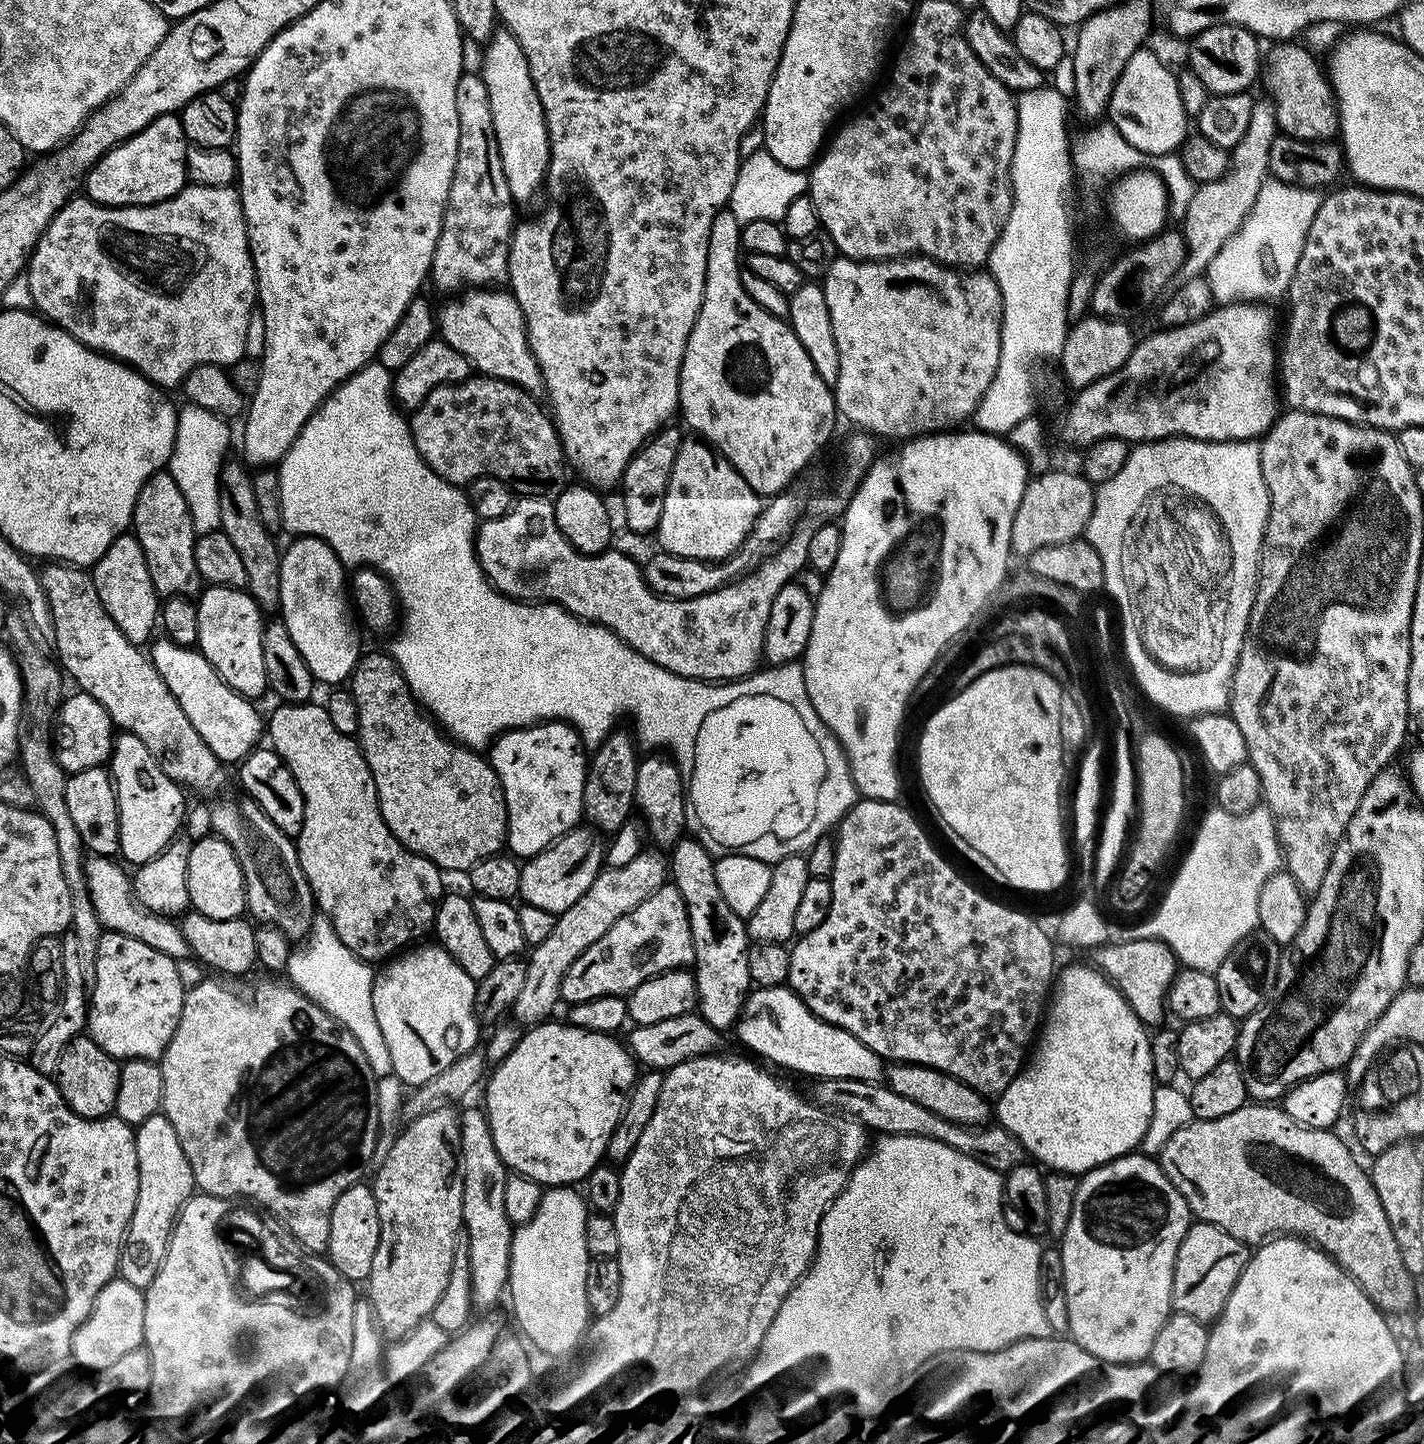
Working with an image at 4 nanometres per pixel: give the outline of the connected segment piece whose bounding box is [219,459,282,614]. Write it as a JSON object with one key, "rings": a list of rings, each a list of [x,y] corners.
{"rings":[[[229,459],[220,470],[220,526],[219,531],[230,538],[234,550],[242,558],[242,567],[246,569],[247,592],[259,605],[261,613],[272,614],[280,605],[280,557],[281,549],[276,549],[277,537],[262,526],[262,518],[258,514],[258,502],[254,502],[252,476],[249,469],[239,459]]]}

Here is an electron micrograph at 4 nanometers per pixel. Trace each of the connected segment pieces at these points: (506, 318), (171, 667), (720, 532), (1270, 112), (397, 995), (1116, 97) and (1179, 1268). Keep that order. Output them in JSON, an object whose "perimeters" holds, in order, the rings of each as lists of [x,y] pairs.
{"perimeters":[[[[485,286],[461,291],[449,300],[452,301],[438,312],[439,335],[447,344],[454,346],[458,354],[465,356],[479,375],[517,384],[533,394],[543,389],[544,379],[528,345],[528,327],[522,308],[511,291]]],[[[167,638],[158,640],[150,648],[151,662],[158,674],[162,674],[162,682],[170,686],[170,694],[178,698],[178,706],[182,706],[186,718],[190,718],[190,726],[198,730],[202,742],[210,746],[212,753],[221,762],[239,762],[249,756],[253,748],[261,743],[262,733],[266,728],[262,716],[260,720],[252,705],[255,703],[230,687],[195,647],[183,648]]],[[[703,438],[681,439],[678,458],[674,458],[674,470],[666,490],[666,506],[662,506],[660,525],[656,527],[655,539],[660,539],[659,547],[665,552],[705,562],[719,562],[734,555],[744,539],[752,533],[752,528],[760,516],[761,497],[738,474],[736,467],[725,456],[720,455],[707,440]]],[[[1257,99],[1252,105],[1246,134],[1242,134],[1238,146],[1230,149],[1228,173],[1214,182],[1199,185],[1184,210],[1182,231],[1186,242],[1186,258],[1176,275],[1177,281],[1204,276],[1214,258],[1218,258],[1218,250],[1222,250],[1222,246],[1226,246],[1226,242],[1234,238],[1242,222],[1246,222],[1258,198],[1258,190],[1262,190],[1264,181],[1269,179],[1270,145],[1276,135],[1278,135],[1278,125],[1271,100]]],[[[421,943],[416,946],[421,948],[413,947],[389,959],[381,967],[385,968],[375,973],[373,982],[374,1014],[377,1015],[387,1049],[390,1050],[390,1061],[393,1063],[391,1075],[397,1076],[400,1083],[405,1086],[419,1086],[430,1082],[430,1078],[442,1074],[446,1066],[450,1066],[455,1060],[477,1047],[476,1039],[482,1031],[476,1018],[476,1011],[472,1009],[476,981],[470,978],[470,974],[466,974],[466,970],[462,970],[462,966],[458,966],[458,962],[454,962],[452,955],[441,948],[439,943],[431,943]]],[[[1147,50],[1134,53],[1130,62],[1126,62],[1112,91],[1106,116],[1130,146],[1149,157],[1175,153],[1190,132],[1190,117],[1182,110],[1174,72]]],[[[1193,1223],[1182,1246],[1178,1246],[1172,1287],[1173,1309],[1182,1314],[1190,1314],[1190,1318],[1214,1322],[1222,1314],[1226,1298],[1230,1298],[1230,1290],[1234,1290],[1242,1270],[1248,1265],[1249,1255],[1249,1245],[1226,1234],[1226,1230],[1213,1224]]]]}

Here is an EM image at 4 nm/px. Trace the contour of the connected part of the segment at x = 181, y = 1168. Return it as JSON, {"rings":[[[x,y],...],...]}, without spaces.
{"rings":[[[162,1114],[146,1118],[135,1129],[136,1149],[138,1150],[138,1202],[134,1202],[134,1214],[130,1218],[128,1233],[124,1235],[124,1245],[120,1247],[119,1279],[130,1282],[130,1286],[145,1289],[154,1282],[154,1274],[166,1258],[172,1228],[184,1203],[192,1197],[196,1183],[182,1154],[182,1142],[174,1134],[174,1126]]]}

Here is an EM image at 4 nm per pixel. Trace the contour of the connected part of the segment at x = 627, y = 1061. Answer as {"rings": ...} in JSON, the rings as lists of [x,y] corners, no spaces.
{"rings":[[[545,1022],[529,1027],[521,1035],[518,1046],[514,1046],[514,1050],[510,1050],[510,1054],[506,1059],[491,1069],[486,1080],[488,1089],[484,1092],[482,1108],[483,1111],[488,1113],[490,1134],[494,1138],[494,1146],[498,1150],[505,1168],[524,1176],[526,1179],[533,1180],[541,1186],[576,1186],[584,1182],[596,1166],[605,1159],[610,1134],[614,1134],[614,1126],[622,1114],[628,1091],[636,1083],[638,1065],[633,1060],[632,1053],[628,1051],[627,1047],[621,1041],[620,1044],[616,1041],[617,1037],[615,1035],[607,1032],[587,1032],[581,1028],[576,1028],[571,1022],[564,1022],[564,1024],[552,1023]]]}

